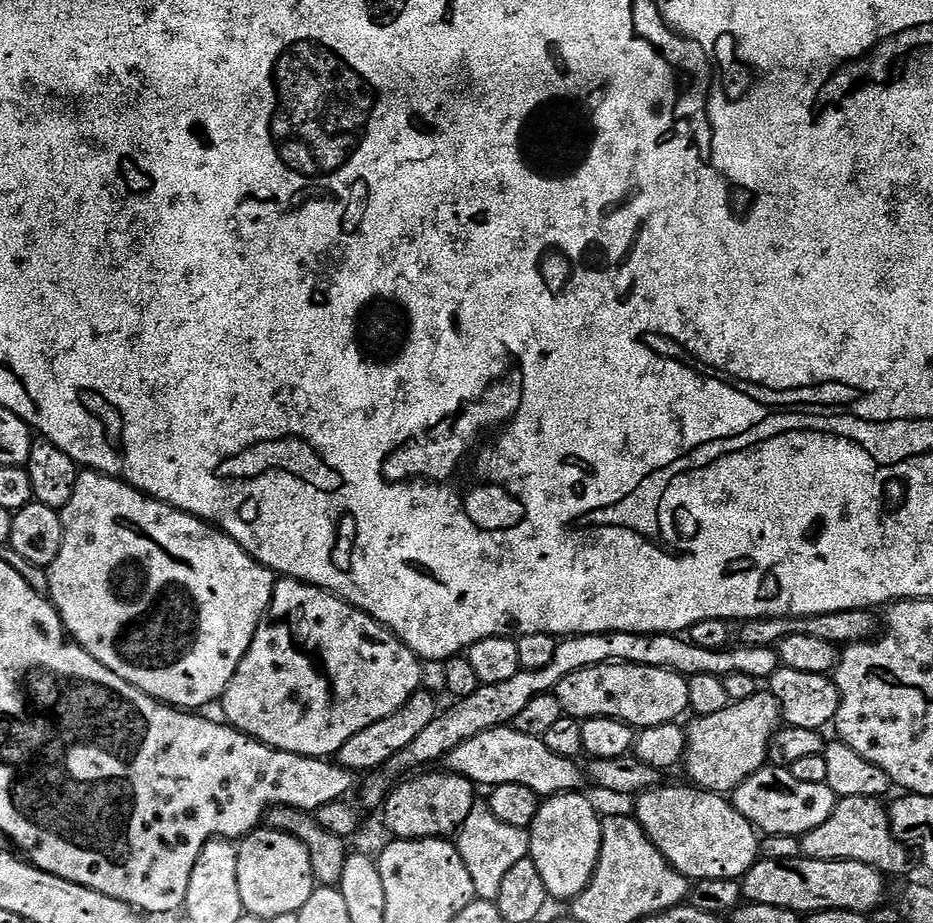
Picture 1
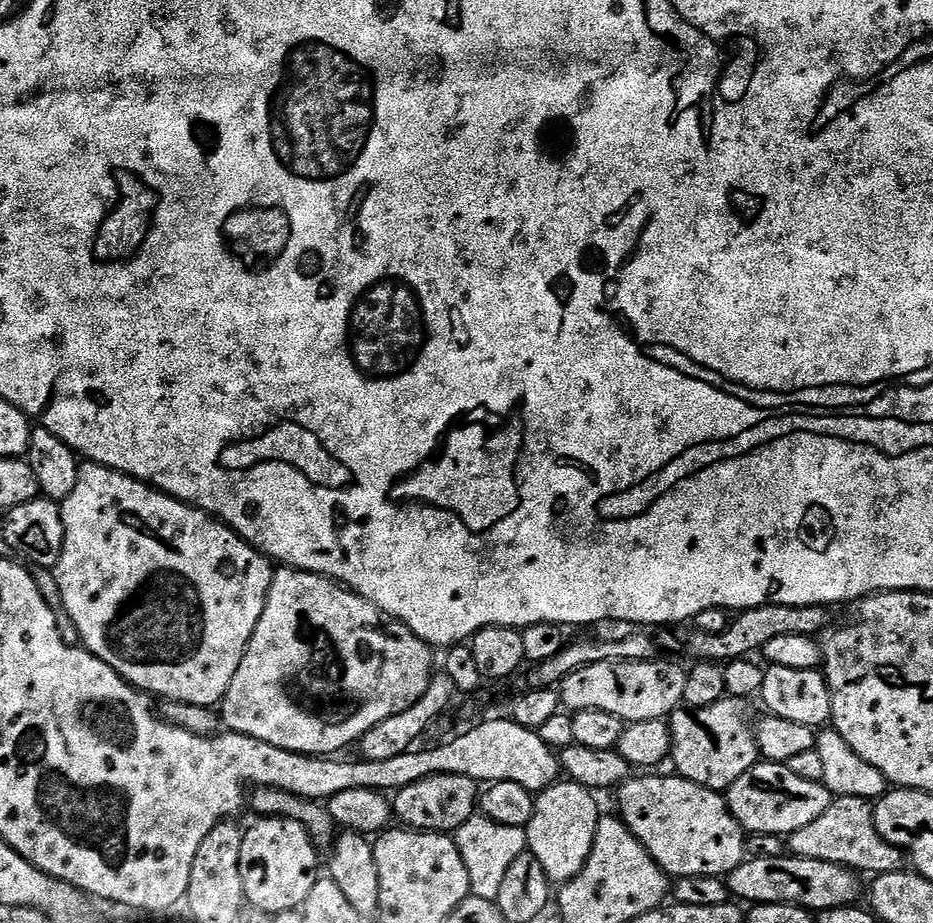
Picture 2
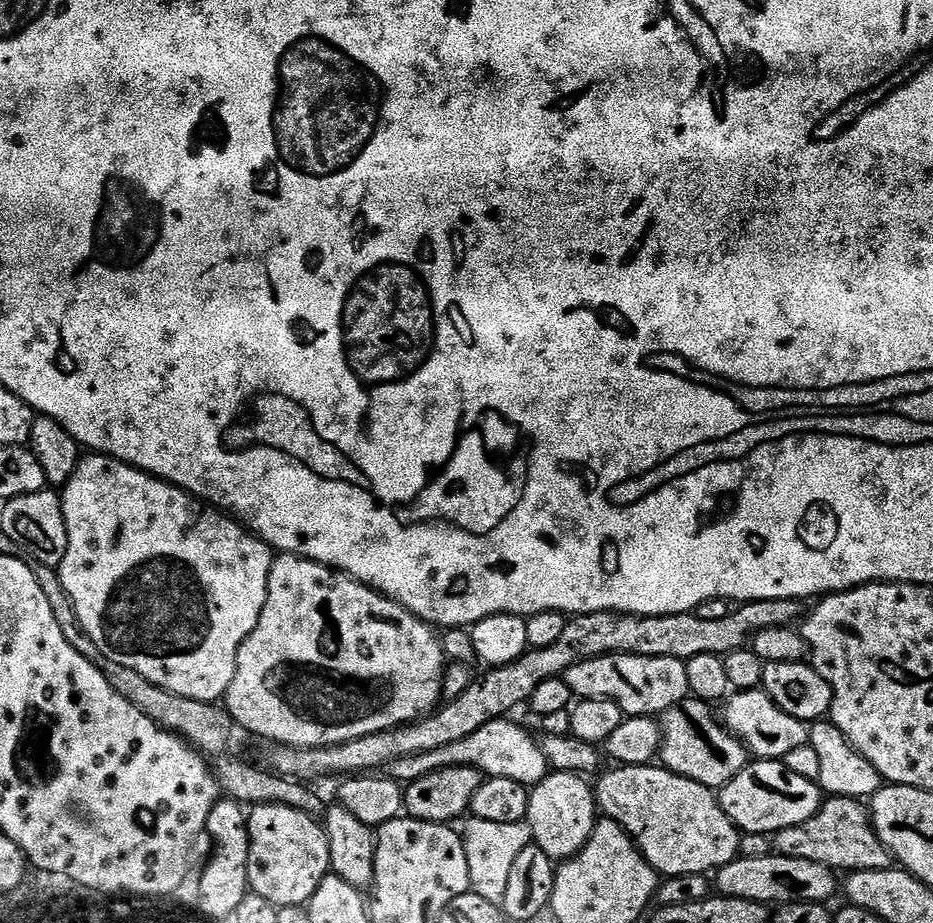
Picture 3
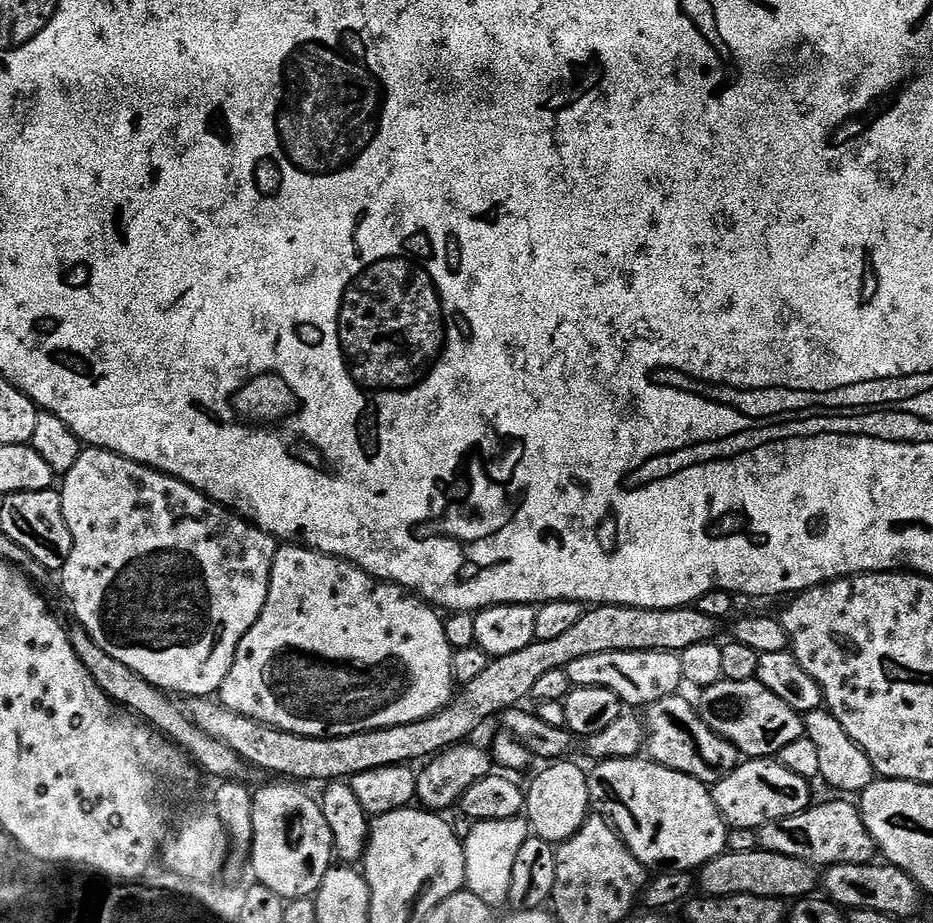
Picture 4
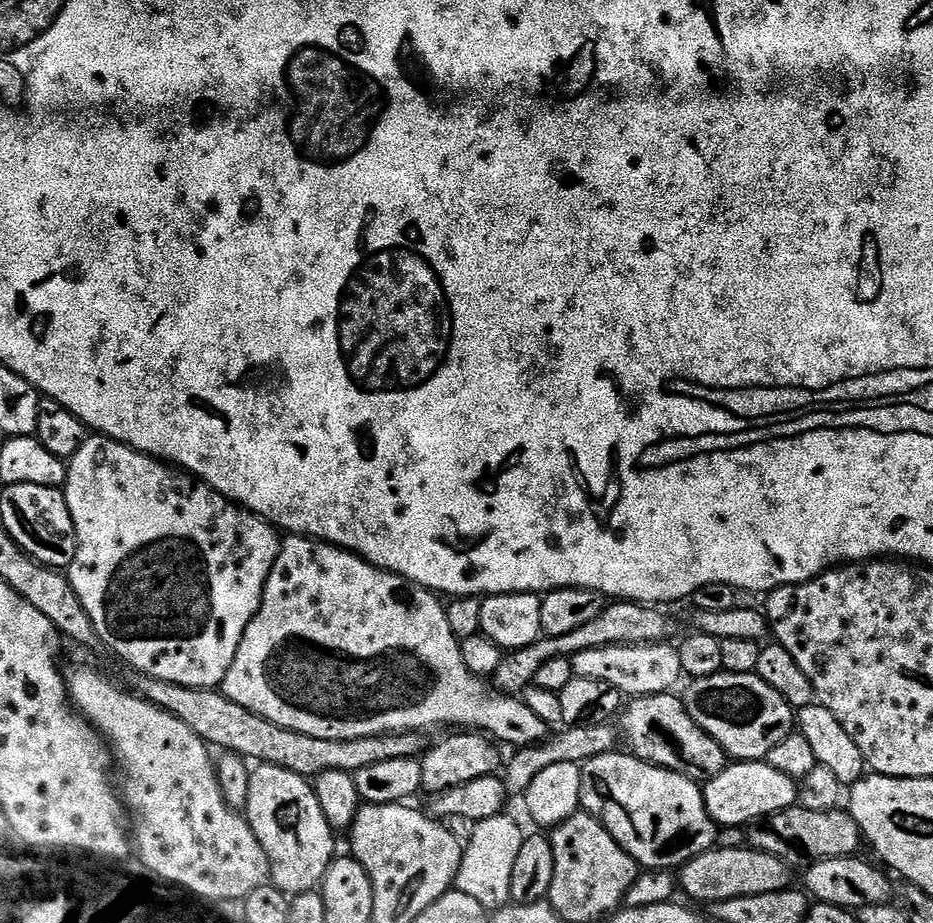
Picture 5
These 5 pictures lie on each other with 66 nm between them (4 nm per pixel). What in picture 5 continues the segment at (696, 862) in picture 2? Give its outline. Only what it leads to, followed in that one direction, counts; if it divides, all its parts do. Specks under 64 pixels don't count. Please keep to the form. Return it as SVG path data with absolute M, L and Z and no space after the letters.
M624 750L607 752L598 758L590 758L584 763L580 769L580 777L582 778L582 790L580 791L580 803L583 811L587 812L595 820L600 821L609 834L618 842L618 846L622 846L627 852L636 859L636 863L644 870L679 870L684 865L691 862L694 858L698 858L704 852L711 852L716 843L716 834L718 826L710 818L710 814L706 810L706 802L704 801L703 787L697 781L691 780L689 776L683 776L681 772L672 772L668 768L660 768L657 764L647 764L644 760L639 760L637 756L629 754Z

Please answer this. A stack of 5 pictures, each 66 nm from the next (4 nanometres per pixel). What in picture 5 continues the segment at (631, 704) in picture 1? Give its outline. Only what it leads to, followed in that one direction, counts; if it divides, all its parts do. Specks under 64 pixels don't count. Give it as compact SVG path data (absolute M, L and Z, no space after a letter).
M671 643L635 644L621 648L599 648L582 650L571 657L573 677L594 678L598 682L610 682L628 698L657 696L659 692L671 693L672 688L682 680L680 653Z

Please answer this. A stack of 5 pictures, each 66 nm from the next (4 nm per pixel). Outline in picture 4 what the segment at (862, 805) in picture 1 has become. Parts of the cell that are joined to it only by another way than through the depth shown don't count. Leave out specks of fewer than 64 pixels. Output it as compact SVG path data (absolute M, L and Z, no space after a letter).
M832 798L825 804L813 803L806 810L778 822L764 824L758 829L760 848L765 852L798 858L802 862L827 870L839 864L858 866L877 859L878 849L866 822L862 822L859 807L848 798Z

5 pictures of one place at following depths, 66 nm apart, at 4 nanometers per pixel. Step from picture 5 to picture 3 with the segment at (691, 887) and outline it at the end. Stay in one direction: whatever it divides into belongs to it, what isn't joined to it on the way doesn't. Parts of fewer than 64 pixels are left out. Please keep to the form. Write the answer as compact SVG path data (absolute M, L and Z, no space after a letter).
M779 854L766 858L740 856L715 873L714 888L721 896L746 898L769 906L777 902L789 904L791 900L823 904L831 901L831 896L838 892L838 876L833 869L818 862L806 862L802 858L790 858Z

